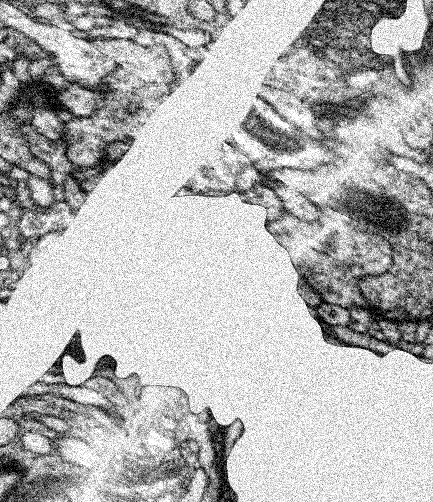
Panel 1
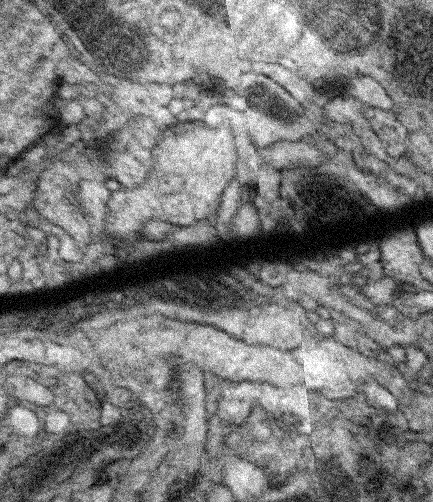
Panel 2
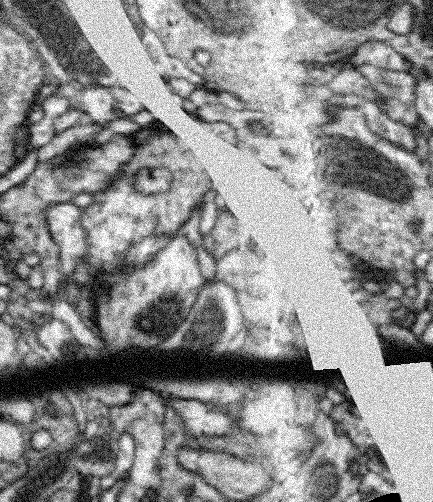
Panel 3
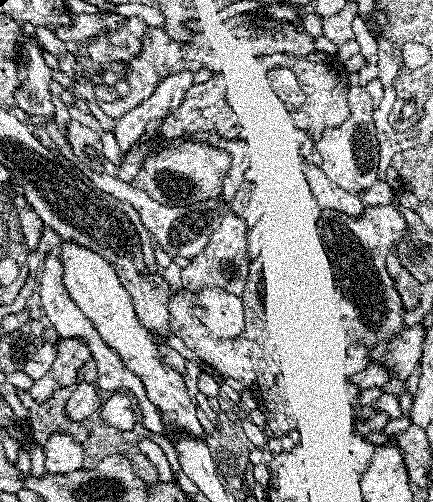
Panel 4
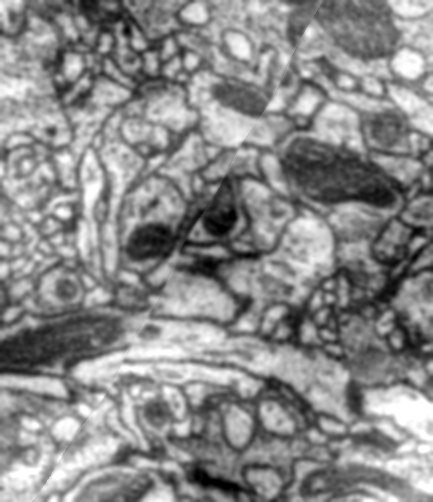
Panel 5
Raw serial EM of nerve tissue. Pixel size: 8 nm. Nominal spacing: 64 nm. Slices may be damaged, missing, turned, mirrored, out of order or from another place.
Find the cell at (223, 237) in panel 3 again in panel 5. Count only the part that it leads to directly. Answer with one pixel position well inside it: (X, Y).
(242, 160)

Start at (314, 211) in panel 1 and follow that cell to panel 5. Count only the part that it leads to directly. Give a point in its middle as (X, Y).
(307, 255)

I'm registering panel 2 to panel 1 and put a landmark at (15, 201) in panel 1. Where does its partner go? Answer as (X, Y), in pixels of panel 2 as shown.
(44, 253)

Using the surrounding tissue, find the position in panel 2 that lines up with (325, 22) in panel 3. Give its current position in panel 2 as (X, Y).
(321, 40)

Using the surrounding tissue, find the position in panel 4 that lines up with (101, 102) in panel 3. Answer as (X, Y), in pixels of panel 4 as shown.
(328, 13)

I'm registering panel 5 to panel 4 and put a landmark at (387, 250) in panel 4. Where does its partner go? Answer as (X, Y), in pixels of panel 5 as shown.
(364, 142)

